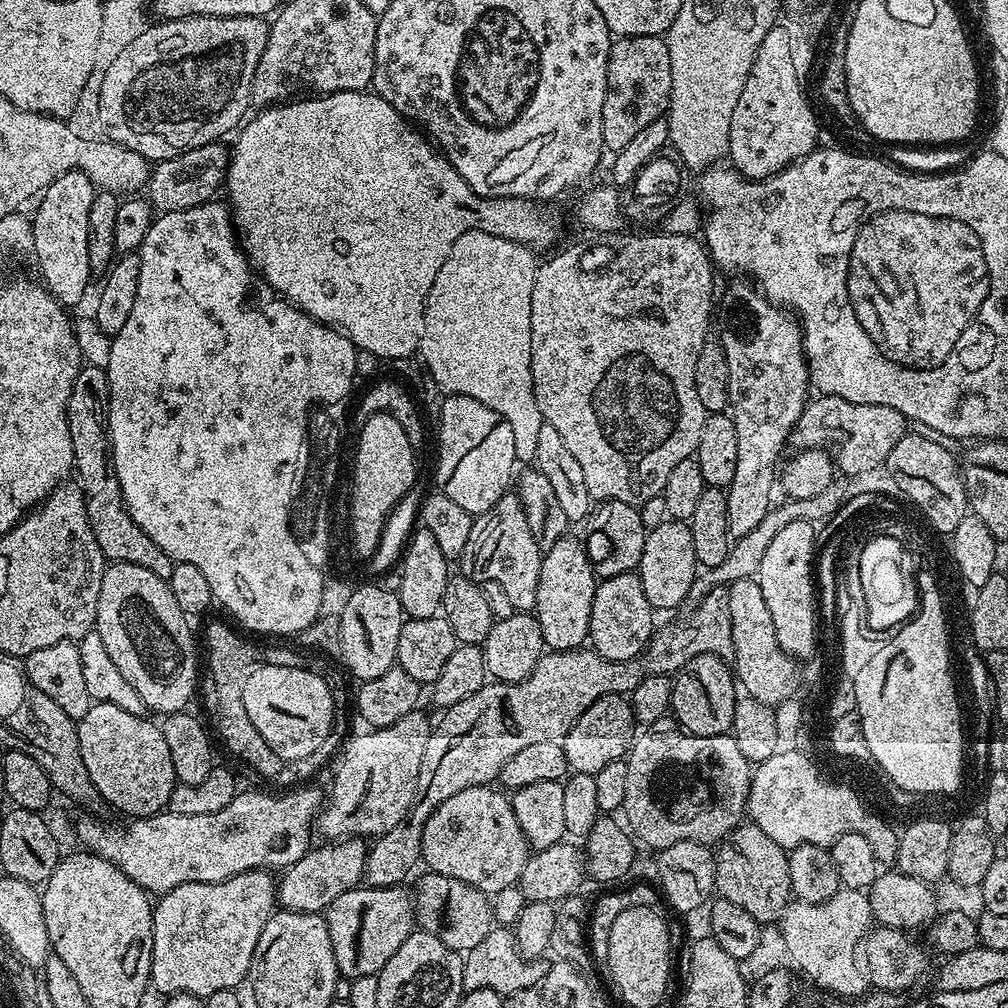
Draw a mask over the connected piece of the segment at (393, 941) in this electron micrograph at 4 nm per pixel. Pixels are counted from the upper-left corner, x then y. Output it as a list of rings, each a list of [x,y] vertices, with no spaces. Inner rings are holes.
[[[357,886],[338,894],[326,910],[330,942],[334,946],[334,958],[345,981],[351,982],[363,975],[377,975],[394,958],[398,946],[410,938],[417,927],[416,906],[407,887],[373,888]]]

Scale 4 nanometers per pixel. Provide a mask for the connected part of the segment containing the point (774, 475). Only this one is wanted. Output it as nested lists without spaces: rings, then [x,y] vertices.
[[[732,284],[718,296],[718,342],[726,354],[726,366],[730,369],[727,411],[734,422],[734,430],[738,430],[738,470],[734,470],[734,478],[726,489],[726,526],[733,541],[750,533],[773,507],[772,487],[778,484],[780,451],[784,443],[789,443],[792,430],[810,396],[808,365],[804,359],[804,334],[797,317],[791,311],[773,304],[767,296],[758,294],[757,289],[748,284]]]

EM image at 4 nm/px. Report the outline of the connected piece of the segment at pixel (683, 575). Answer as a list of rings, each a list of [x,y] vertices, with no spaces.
[[[665,519],[664,523],[648,532],[646,546],[642,550],[642,558],[638,567],[638,575],[642,582],[642,590],[646,590],[646,598],[653,610],[660,608],[676,608],[685,603],[691,583],[694,582],[698,565],[694,554],[694,538],[690,534],[687,523],[682,520]]]

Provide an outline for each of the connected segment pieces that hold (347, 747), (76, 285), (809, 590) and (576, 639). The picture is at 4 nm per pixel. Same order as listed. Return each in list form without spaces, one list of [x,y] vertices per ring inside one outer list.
[[[417,710],[406,714],[385,728],[364,730],[361,736],[352,736],[343,745],[335,761],[332,793],[327,793],[326,806],[321,807],[318,817],[319,835],[321,832],[332,842],[375,838],[386,834],[386,830],[398,826],[398,822],[406,818],[414,802],[418,770],[422,770],[422,750],[426,750],[426,742],[433,730],[430,720],[428,724],[422,712]]]
[[[85,172],[62,174],[39,197],[36,217],[31,217],[32,250],[36,264],[40,267],[39,279],[50,295],[59,304],[76,304],[88,292],[88,279],[94,276],[88,257],[88,219],[90,202],[96,197],[97,189]]]
[[[796,520],[783,527],[767,547],[758,573],[762,597],[766,598],[774,622],[778,646],[794,658],[797,655],[807,655],[812,648],[812,608],[815,606],[814,596],[818,592],[814,583],[814,557],[818,552],[815,530],[811,523],[804,520]]]
[[[565,534],[541,555],[534,615],[542,630],[545,649],[565,652],[581,647],[588,640],[590,610],[594,606],[597,583],[598,575],[596,576],[591,562],[588,561],[587,550],[572,534]]]

